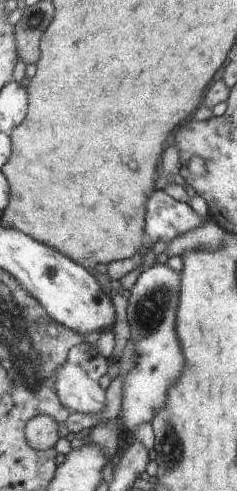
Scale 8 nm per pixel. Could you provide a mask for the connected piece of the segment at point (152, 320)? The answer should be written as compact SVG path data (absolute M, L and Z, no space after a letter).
M167 262L156 263L140 273L129 289L126 313L135 356L133 366L123 377L121 432L134 432L142 423L151 423L157 412L166 407L168 390L183 372L184 353L180 353L181 343L175 328L180 282L181 273L170 268Z

